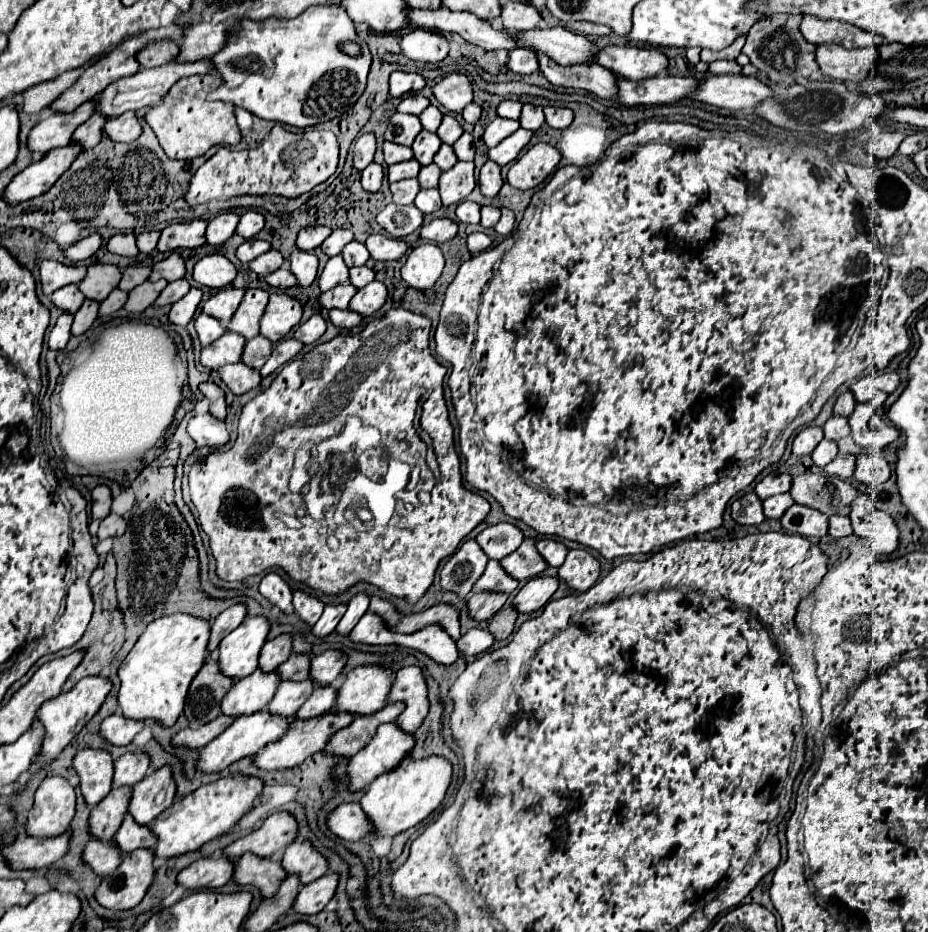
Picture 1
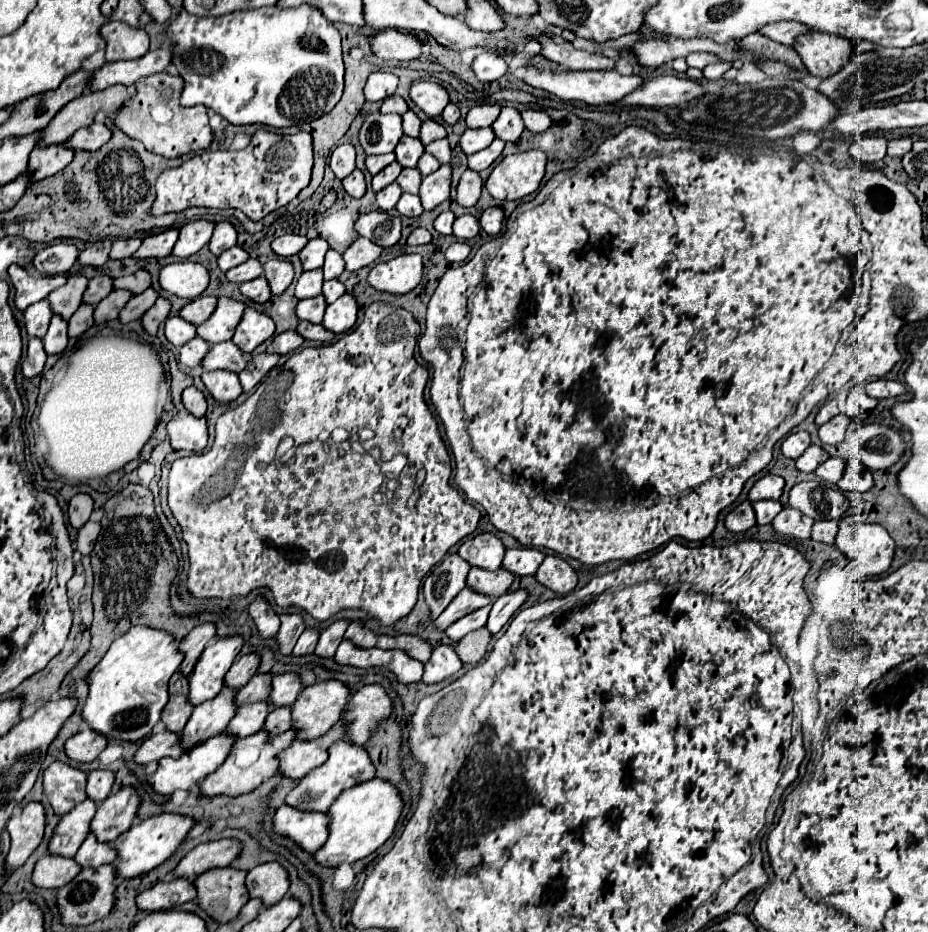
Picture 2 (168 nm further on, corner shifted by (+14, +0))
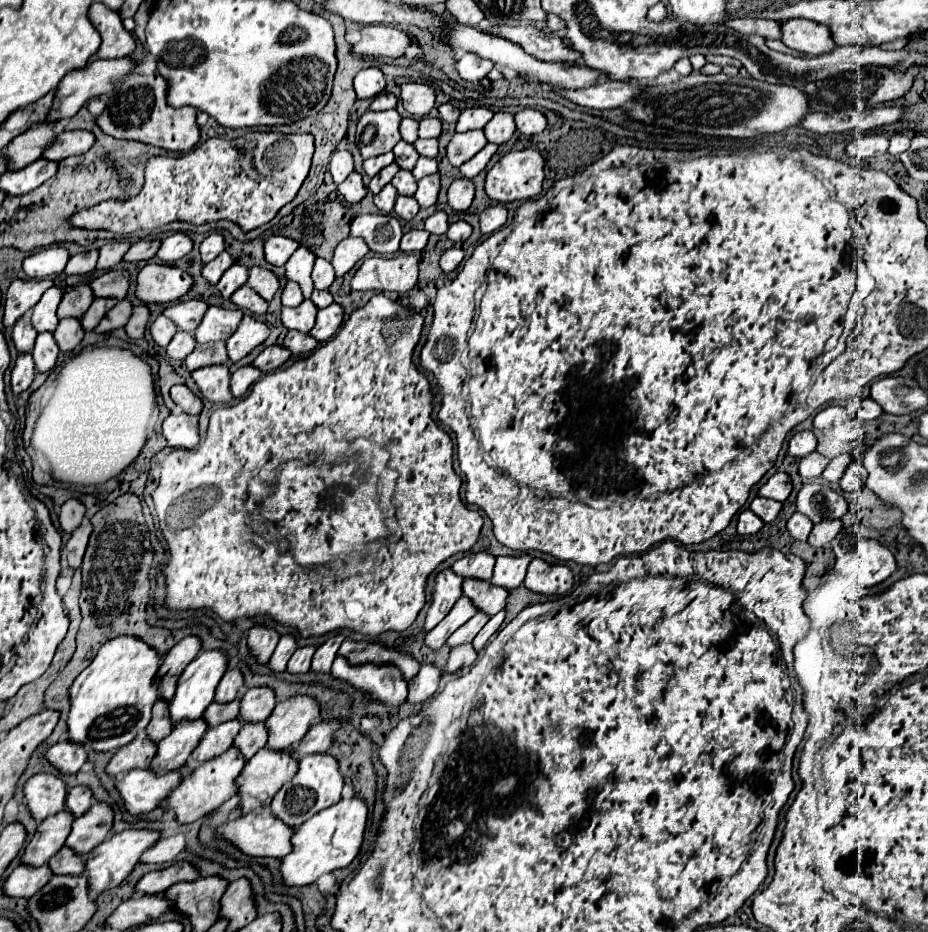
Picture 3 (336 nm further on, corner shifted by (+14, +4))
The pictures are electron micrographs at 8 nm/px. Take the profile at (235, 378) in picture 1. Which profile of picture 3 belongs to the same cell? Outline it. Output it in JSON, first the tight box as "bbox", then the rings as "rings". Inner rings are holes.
{"bbox":[192,364,230,402],"rings":[[[218,364],[218,366],[204,366],[194,370],[192,380],[200,388],[202,396],[210,402],[230,402],[230,366]]]}

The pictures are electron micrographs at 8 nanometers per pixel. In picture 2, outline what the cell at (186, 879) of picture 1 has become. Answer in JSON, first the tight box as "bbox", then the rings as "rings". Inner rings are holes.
{"bbox":[136,878,196,912],"rings":[[[170,878],[164,882],[158,882],[156,886],[144,890],[136,904],[140,910],[156,912],[156,910],[168,910],[174,906],[180,906],[188,900],[196,898],[196,886],[188,878]]]}

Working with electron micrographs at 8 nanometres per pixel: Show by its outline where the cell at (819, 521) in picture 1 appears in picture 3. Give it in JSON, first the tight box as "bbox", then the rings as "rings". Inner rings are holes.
{"bbox":[788,512,812,540],"rings":[[[796,512],[796,514],[788,520],[788,532],[790,532],[792,538],[806,540],[808,534],[810,534],[810,530],[812,530],[812,522],[810,522],[804,514],[800,514],[800,512]]]}

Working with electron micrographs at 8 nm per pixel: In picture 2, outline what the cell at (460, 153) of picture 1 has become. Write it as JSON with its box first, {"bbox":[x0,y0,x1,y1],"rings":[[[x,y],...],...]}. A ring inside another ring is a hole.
{"bbox":[426,138,452,164],"rings":[[[442,138],[442,140],[428,144],[426,152],[430,152],[440,164],[450,164],[450,160],[452,160],[452,150],[450,150],[450,144],[448,144],[448,138]]]}

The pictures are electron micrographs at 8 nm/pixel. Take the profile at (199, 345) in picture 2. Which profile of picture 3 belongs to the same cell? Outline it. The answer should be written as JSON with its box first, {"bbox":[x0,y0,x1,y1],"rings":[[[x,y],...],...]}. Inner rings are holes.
{"bbox":[164,332,196,360],"rings":[[[176,332],[174,338],[170,340],[170,344],[164,348],[164,352],[168,354],[168,358],[172,360],[182,360],[184,356],[188,356],[188,352],[192,352],[192,348],[196,346],[196,340],[190,332]]]}

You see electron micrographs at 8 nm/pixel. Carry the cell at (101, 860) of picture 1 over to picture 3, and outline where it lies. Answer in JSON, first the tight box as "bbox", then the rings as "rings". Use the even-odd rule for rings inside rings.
{"bbox":[2,866,52,898],"rings":[[[16,866],[12,874],[6,878],[6,882],[2,884],[2,894],[10,898],[30,898],[50,878],[52,878],[52,872],[48,872],[48,866],[40,866],[40,868]]]}

